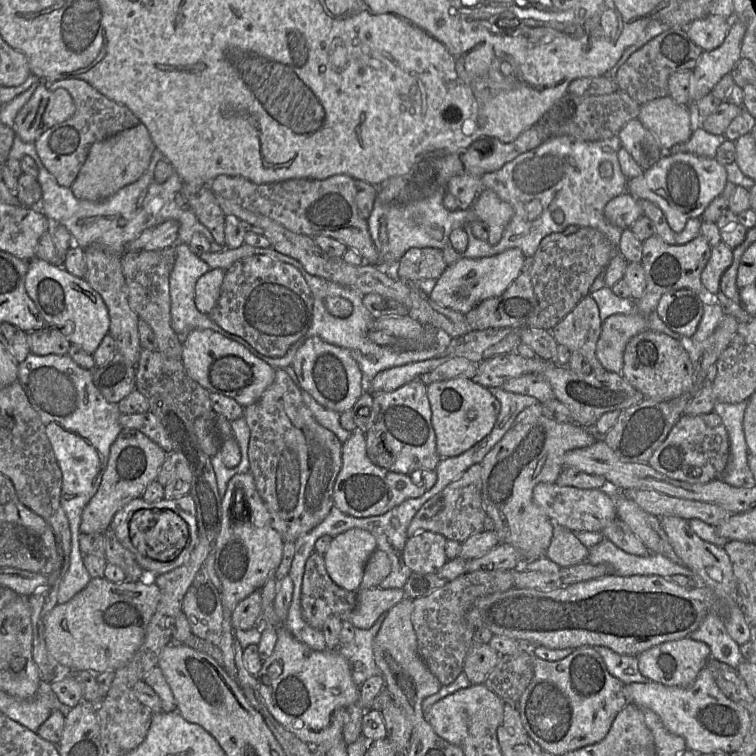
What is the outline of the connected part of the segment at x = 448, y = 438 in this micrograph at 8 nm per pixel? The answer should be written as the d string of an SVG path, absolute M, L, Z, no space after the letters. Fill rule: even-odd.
M466 377L433 382L427 386L427 396L441 458L460 455L484 439L492 431L500 412L500 402L489 388Z

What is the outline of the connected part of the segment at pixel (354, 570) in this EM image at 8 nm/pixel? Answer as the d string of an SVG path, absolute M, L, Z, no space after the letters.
M352 528L333 537L324 553L330 578L345 590L357 592L365 565L376 549L375 537L364 529Z

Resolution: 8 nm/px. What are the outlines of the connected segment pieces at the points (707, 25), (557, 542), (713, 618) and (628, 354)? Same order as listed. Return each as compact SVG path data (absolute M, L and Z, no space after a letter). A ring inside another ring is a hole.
M706 16L690 23L686 29L691 40L703 51L720 47L727 37L732 21L721 17Z
M555 525L552 541L545 557L567 568L586 562L589 550L576 537L575 533Z
M712 609L699 627L689 637L706 643L711 650L711 657L715 660L737 668L743 660L740 646L728 634L723 619ZM728 650L728 654L725 651Z
M645 330L630 339L623 355L622 376L646 399L671 400L691 389L695 367L680 340L662 332Z

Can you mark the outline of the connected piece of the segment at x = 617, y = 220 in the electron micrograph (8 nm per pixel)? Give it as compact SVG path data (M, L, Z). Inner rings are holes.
M625 191L607 203L603 215L614 226L630 228L643 215L641 200Z

